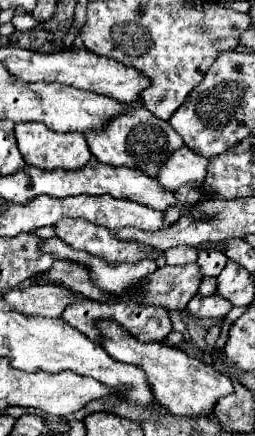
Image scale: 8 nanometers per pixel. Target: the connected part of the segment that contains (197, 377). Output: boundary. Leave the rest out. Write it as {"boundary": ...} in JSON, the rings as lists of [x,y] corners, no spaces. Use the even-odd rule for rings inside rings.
{"boundary":[[[99,322],[97,326],[101,328],[101,334],[103,334],[101,346],[105,348],[105,352],[113,360],[141,366],[147,374],[147,380],[153,388],[157,402],[161,402],[175,416],[213,418],[217,400],[221,400],[223,396],[229,396],[229,392],[233,392],[233,384],[227,376],[219,374],[211,364],[205,364],[203,360],[189,356],[181,348],[173,348],[163,342],[141,344],[141,342],[133,340],[133,336],[129,336],[129,332],[125,332],[115,322]]]}

